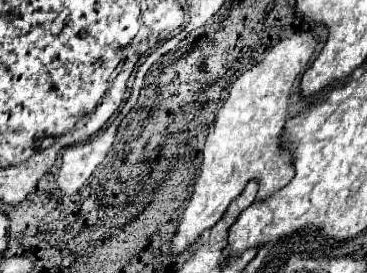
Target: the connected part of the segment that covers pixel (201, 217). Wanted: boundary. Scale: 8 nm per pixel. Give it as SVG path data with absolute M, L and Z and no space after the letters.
M308 32L284 38L258 66L246 70L234 82L206 136L200 174L194 182L192 198L184 208L184 216L172 236L170 252L184 252L200 238L204 230L210 230L250 180L258 180L258 200L270 198L276 190L292 180L294 170L290 164L290 154L278 148L280 132L288 116L290 88L296 76L306 70L314 48L316 40Z

